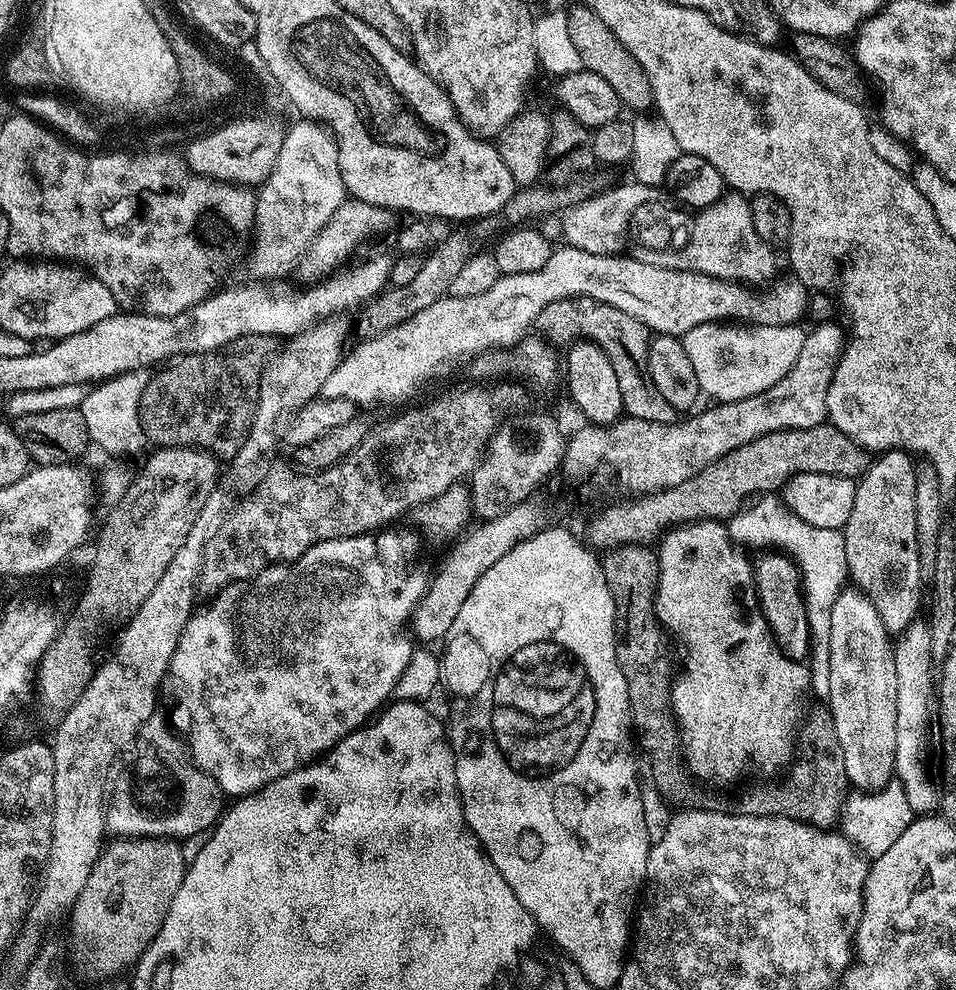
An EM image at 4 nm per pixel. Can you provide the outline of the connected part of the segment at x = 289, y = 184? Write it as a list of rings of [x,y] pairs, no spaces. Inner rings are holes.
[[[307,118],[299,122],[301,124],[296,124],[284,132],[282,150],[278,150],[278,162],[274,162],[274,170],[270,170],[270,174],[256,192],[256,222],[250,236],[252,253],[248,256],[248,272],[256,282],[272,282],[268,280],[276,280],[279,276],[292,276],[311,240],[326,226],[331,215],[346,199],[338,166],[338,149],[332,133],[319,122]]]

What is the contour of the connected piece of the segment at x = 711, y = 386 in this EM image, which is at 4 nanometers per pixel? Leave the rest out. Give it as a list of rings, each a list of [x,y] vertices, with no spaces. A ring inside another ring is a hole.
[[[717,322],[694,326],[683,337],[686,346],[686,355],[694,366],[695,377],[700,383],[701,393],[705,397],[713,396],[713,401],[727,402],[729,400],[745,400],[754,394],[762,394],[774,386],[798,362],[798,354],[802,350],[806,332],[800,324],[786,326],[766,326],[765,324],[747,324],[744,322]]]

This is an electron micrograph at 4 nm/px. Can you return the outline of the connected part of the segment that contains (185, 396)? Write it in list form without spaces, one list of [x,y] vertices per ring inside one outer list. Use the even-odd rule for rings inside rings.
[[[243,336],[226,342],[209,352],[189,352],[187,356],[169,359],[159,370],[149,375],[140,398],[140,422],[145,438],[163,448],[192,448],[211,453],[216,458],[231,458],[246,442],[256,416],[256,403],[260,393],[260,375],[269,359],[264,349],[265,337]]]

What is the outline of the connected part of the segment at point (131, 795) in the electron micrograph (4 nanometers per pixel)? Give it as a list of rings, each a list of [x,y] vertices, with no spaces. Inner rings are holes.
[[[153,718],[140,728],[135,745],[140,780],[120,776],[111,781],[110,795],[106,800],[106,828],[113,837],[196,836],[199,832],[207,833],[225,811],[226,797],[218,782],[197,766],[181,737],[165,724],[160,718]]]

